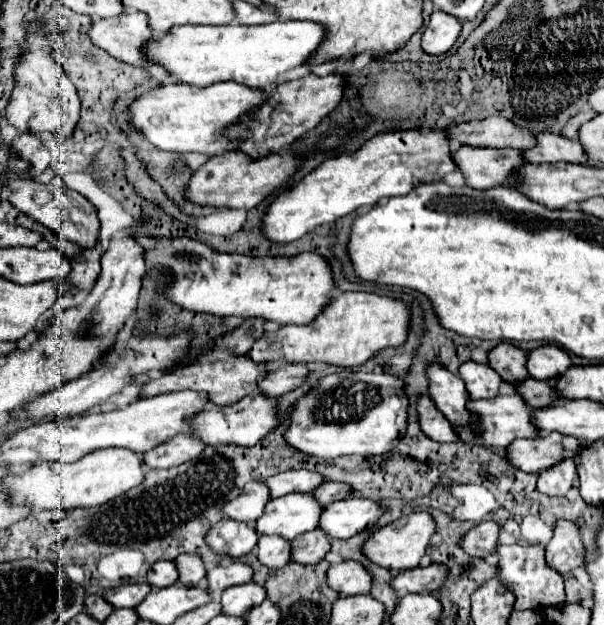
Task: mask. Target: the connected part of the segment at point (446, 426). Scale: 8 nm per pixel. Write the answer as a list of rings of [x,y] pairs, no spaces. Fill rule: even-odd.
[[[423,395],[419,399],[417,411],[419,411],[421,429],[423,429],[423,433],[427,437],[431,437],[433,441],[439,441],[439,443],[461,441],[459,433],[455,431],[455,427],[445,419],[445,415],[435,407],[435,403],[427,395]]]

